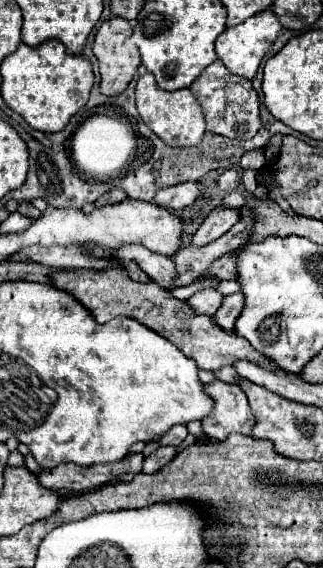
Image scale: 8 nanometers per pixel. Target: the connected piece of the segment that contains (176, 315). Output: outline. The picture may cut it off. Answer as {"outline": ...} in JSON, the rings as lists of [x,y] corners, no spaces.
{"outline":[[[108,268],[108,270],[58,270],[54,272],[54,284],[66,292],[70,292],[74,298],[78,298],[84,308],[96,318],[98,324],[110,322],[114,316],[128,316],[144,324],[146,328],[162,334],[166,340],[172,340],[178,350],[192,358],[198,368],[202,370],[218,370],[222,366],[232,366],[238,360],[250,360],[262,368],[278,370],[274,368],[274,362],[264,358],[260,352],[256,352],[244,338],[234,336],[232,332],[224,332],[214,324],[210,316],[196,314],[186,302],[176,300],[170,296],[170,292],[162,290],[154,282],[134,282],[126,276],[124,268]]]}

